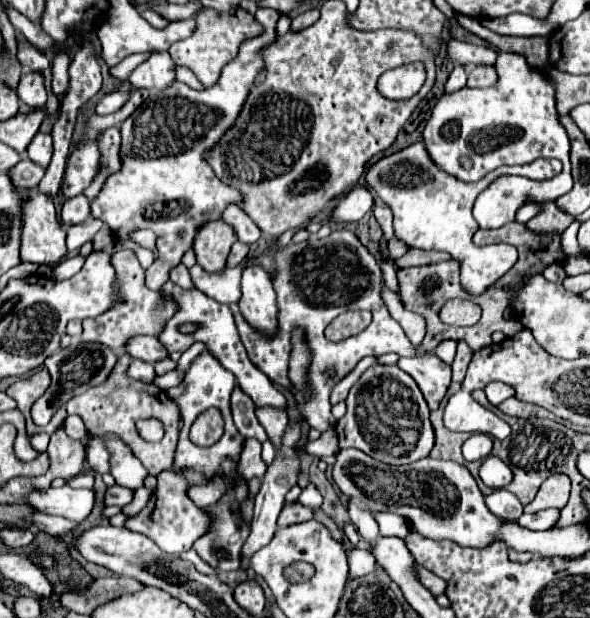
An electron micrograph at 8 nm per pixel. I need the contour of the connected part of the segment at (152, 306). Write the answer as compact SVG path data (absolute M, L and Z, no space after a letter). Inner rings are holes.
M132 249L116 251L112 255L110 263L116 271L116 285L118 285L118 293L120 293L120 303L114 303L108 311L104 311L98 317L84 319L84 323L82 323L84 325L82 341L106 343L106 347L112 347L114 353L122 355L128 339L132 339L136 335L158 337L162 333L162 329L166 327L168 319L178 311L178 303L172 297L164 295L164 291L152 291L152 289L146 287L146 283L144 283L146 271L138 263Z

